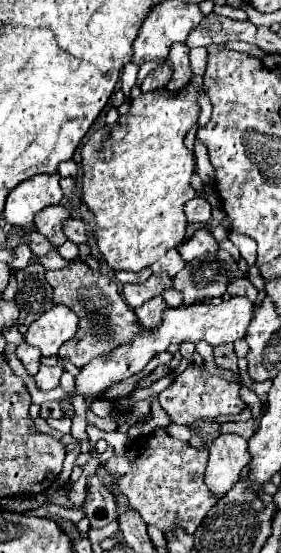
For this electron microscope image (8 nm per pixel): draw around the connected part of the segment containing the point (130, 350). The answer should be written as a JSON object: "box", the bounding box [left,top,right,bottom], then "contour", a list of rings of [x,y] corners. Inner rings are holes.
{"box":[76,298,252,398],"contour":[[[230,298],[228,302],[222,302],[218,306],[214,304],[204,304],[198,302],[192,308],[168,308],[162,314],[162,324],[156,326],[156,330],[144,330],[138,332],[130,342],[124,342],[122,346],[116,346],[110,356],[98,356],[94,360],[90,360],[84,368],[80,368],[80,374],[76,376],[76,392],[82,394],[84,398],[102,398],[104,392],[116,384],[120,384],[122,380],[138,374],[144,370],[144,366],[160,352],[166,352],[166,348],[170,344],[182,344],[182,342],[208,342],[210,346],[218,346],[218,344],[232,344],[238,338],[244,338],[246,328],[252,320],[252,302],[246,298]]]}

